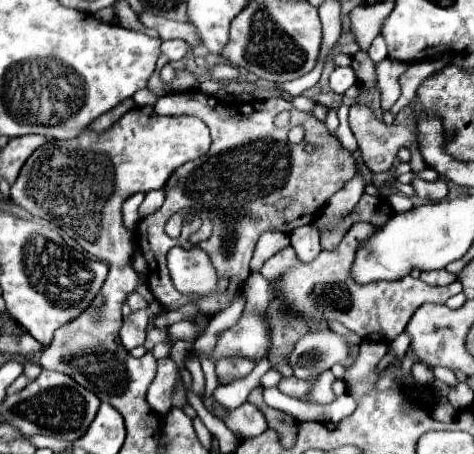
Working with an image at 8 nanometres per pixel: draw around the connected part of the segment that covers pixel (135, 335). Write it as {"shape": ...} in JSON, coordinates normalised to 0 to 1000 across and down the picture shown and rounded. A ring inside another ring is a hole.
{"shape":[[[331,665],[314,670],[314,683],[293,683],[293,687],[276,687],[264,705],[251,729],[255,758],[264,767],[285,767],[297,762],[306,753],[310,740],[310,714],[319,705],[319,696],[335,683]]]}

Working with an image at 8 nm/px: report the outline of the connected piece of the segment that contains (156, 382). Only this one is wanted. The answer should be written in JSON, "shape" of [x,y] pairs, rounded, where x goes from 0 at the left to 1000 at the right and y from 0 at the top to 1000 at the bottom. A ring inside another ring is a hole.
{"shape":[[[361,789],[331,793],[331,824],[310,859],[310,885],[331,912],[348,916],[361,903],[361,877],[373,837],[378,837],[373,802]]]}

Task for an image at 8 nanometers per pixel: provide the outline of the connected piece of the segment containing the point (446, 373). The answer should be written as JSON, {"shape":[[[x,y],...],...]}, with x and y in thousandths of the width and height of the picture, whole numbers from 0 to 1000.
{"shape":[[[905,806],[905,815],[914,819],[914,828],[918,828],[922,837],[930,837],[930,841],[939,841],[939,846],[947,846],[947,850],[956,850],[956,846],[964,841],[960,824],[956,824],[947,811],[922,811],[922,806]]]}

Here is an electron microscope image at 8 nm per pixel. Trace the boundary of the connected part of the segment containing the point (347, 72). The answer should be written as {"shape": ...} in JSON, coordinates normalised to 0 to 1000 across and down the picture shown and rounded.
{"shape":[[[707,150],[703,154],[703,163],[698,163],[703,203],[724,207],[745,185],[753,185],[753,172],[749,172],[749,159],[741,150]]]}

